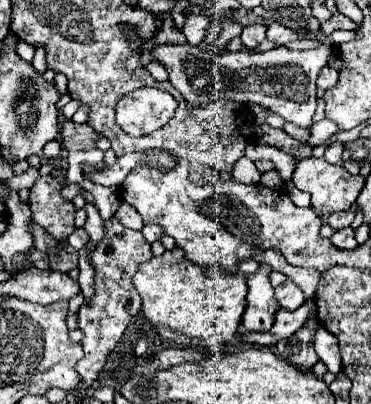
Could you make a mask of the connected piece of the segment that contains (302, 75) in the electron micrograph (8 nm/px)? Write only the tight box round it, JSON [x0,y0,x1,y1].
[149,43,331,129]

